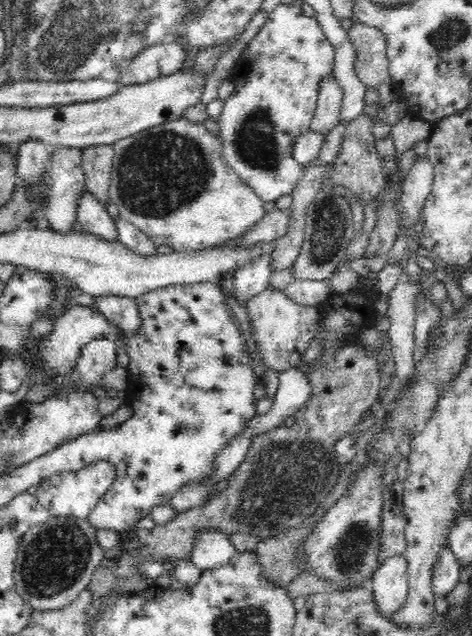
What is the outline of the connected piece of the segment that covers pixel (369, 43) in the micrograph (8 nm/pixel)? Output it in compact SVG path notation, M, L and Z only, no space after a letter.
M358 21L353 22L347 33L355 47L356 75L367 88L378 88L382 81L390 78L387 39L384 33Z

